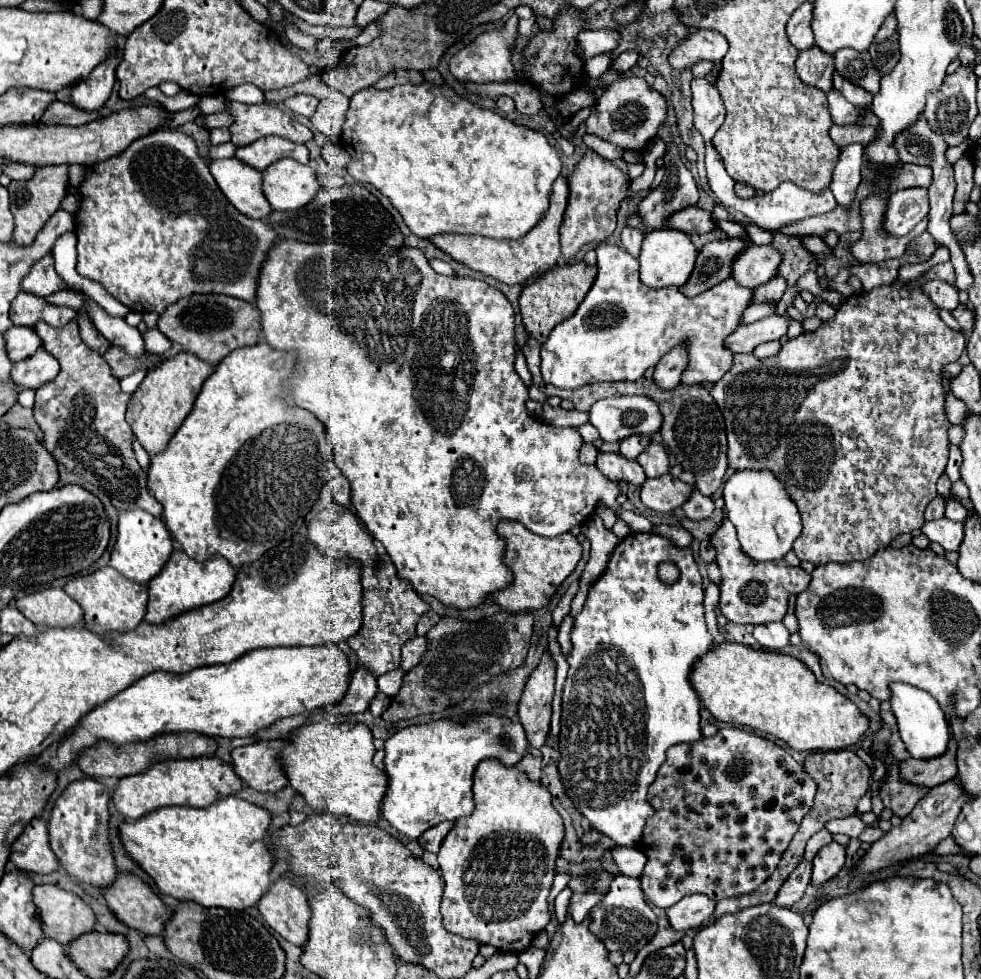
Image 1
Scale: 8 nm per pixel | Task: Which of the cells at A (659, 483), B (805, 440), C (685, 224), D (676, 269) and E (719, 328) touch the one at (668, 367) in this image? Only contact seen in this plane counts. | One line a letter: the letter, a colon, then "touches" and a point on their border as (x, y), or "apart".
A: apart
B: apart
C: apart
D: apart
E: touches (687, 358)

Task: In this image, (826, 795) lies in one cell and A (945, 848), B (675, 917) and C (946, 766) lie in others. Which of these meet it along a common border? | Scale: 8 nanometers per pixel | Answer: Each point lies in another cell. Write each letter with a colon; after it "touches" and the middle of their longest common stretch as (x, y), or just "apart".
A: apart
B: touches (714, 910)
C: apart

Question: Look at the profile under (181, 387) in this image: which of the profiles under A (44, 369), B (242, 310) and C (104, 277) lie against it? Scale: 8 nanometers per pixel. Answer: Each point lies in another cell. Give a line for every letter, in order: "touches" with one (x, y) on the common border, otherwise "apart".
A: apart
B: touches (197, 356)
C: apart

